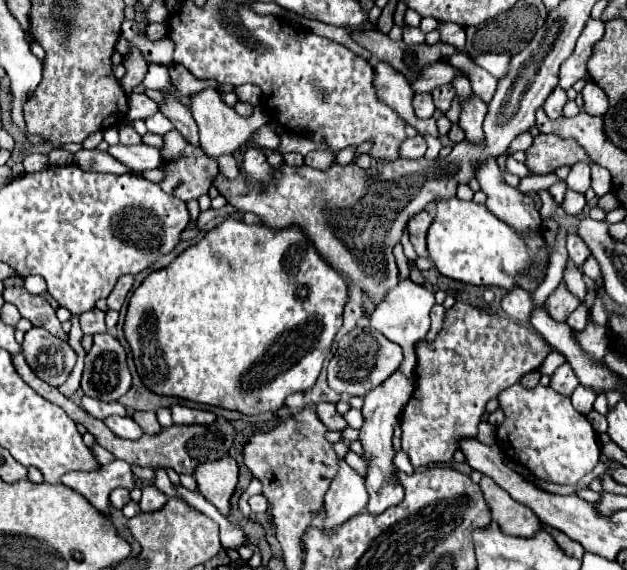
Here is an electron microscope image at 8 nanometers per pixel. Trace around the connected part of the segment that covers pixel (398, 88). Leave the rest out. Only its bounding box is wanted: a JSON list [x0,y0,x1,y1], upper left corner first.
[376,62,438,136]

